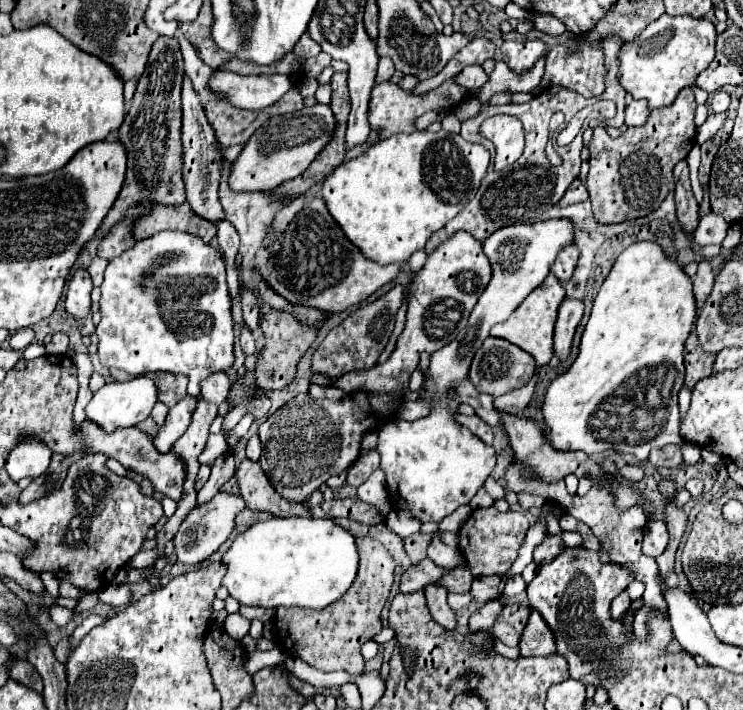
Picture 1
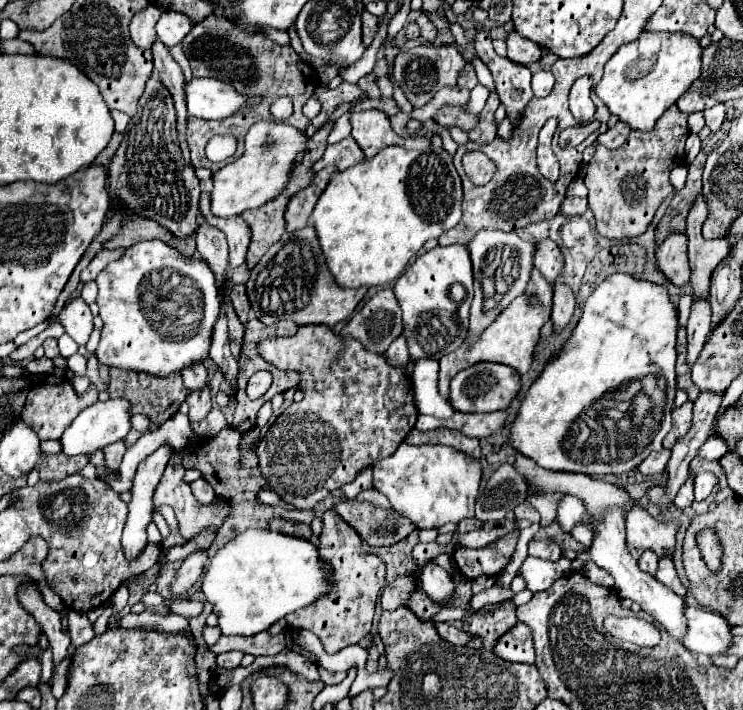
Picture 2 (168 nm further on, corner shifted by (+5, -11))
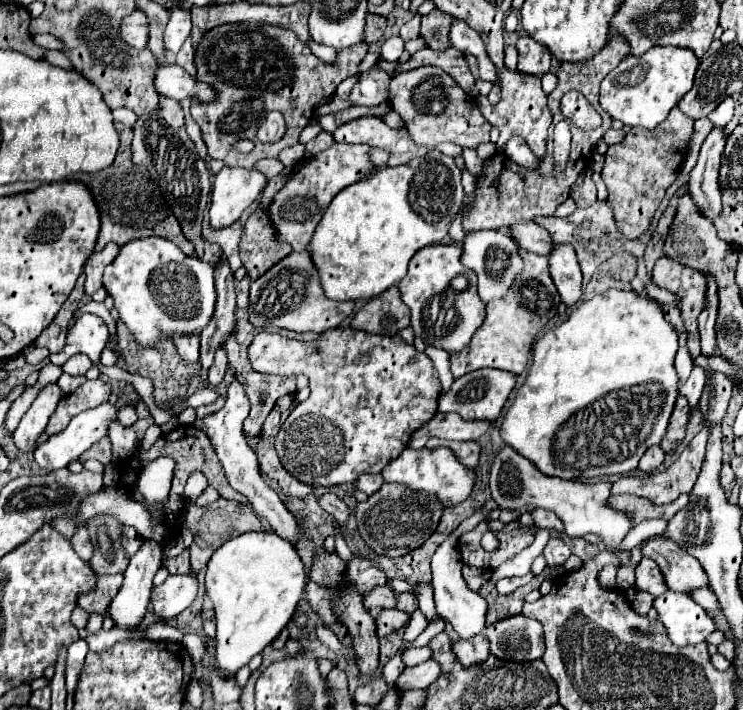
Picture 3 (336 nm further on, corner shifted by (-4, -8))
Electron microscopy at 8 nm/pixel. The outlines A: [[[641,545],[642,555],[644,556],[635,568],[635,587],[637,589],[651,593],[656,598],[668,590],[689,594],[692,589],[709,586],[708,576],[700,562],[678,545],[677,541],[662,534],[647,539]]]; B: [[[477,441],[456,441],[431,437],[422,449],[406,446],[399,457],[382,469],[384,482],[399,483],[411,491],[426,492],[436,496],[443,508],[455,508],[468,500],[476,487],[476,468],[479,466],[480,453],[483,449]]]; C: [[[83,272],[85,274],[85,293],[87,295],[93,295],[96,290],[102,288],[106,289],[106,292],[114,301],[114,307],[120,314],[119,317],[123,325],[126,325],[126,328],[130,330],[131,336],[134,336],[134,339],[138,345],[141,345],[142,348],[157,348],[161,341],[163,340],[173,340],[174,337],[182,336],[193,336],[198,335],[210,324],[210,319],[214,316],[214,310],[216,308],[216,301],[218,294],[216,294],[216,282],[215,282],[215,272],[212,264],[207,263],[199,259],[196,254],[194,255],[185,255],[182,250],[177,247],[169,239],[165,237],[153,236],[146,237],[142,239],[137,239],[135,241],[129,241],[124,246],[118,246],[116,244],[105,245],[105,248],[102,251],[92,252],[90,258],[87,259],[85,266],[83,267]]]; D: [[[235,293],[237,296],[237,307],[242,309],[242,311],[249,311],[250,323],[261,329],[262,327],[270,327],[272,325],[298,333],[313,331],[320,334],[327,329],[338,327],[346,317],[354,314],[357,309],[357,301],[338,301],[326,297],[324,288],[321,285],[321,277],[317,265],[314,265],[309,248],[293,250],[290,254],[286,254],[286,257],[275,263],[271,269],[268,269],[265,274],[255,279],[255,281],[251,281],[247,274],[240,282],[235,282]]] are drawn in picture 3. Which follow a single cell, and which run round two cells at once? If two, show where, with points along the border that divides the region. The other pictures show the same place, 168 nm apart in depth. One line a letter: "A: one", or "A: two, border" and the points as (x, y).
A: two, border (643, 557), (649, 557), (655, 562), (669, 589)
B: two, border (425, 446), (429, 448), (448, 446), (464, 464), (475, 469)
C: two, border (121, 246), (117, 255), (102, 271), (103, 285)
D: two, border (253, 281), (248, 291), (249, 310)

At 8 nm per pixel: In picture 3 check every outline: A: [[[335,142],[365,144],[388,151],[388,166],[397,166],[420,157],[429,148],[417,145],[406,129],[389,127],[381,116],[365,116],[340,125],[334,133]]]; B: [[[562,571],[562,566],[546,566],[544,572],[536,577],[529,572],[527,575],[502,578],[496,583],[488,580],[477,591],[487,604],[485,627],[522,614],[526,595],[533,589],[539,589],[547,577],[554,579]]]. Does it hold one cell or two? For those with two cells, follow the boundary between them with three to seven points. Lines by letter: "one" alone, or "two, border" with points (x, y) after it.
A: one
B: two, border (533, 577), (507, 594), (498, 593), (494, 586), (495, 583)

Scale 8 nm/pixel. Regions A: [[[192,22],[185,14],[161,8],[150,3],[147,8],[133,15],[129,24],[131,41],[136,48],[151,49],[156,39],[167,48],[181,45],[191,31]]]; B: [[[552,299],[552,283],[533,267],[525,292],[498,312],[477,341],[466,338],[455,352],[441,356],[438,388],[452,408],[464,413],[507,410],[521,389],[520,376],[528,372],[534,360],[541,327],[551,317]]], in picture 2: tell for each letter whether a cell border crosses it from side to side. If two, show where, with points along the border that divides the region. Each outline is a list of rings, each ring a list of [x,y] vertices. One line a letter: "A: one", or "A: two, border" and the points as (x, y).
A: two, border (162, 11), (154, 25), (157, 38)
B: two, border (520, 375), (509, 365), (481, 361), (459, 371), (450, 380), (447, 393), (448, 398)

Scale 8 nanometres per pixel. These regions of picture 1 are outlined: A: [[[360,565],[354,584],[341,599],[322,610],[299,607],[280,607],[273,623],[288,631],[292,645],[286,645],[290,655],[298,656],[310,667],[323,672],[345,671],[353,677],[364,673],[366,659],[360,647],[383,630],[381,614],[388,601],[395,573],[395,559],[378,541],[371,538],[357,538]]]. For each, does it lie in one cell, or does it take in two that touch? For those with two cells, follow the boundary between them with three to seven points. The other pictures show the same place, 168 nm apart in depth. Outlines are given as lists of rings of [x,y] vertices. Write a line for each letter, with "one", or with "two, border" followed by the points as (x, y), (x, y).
A: one

